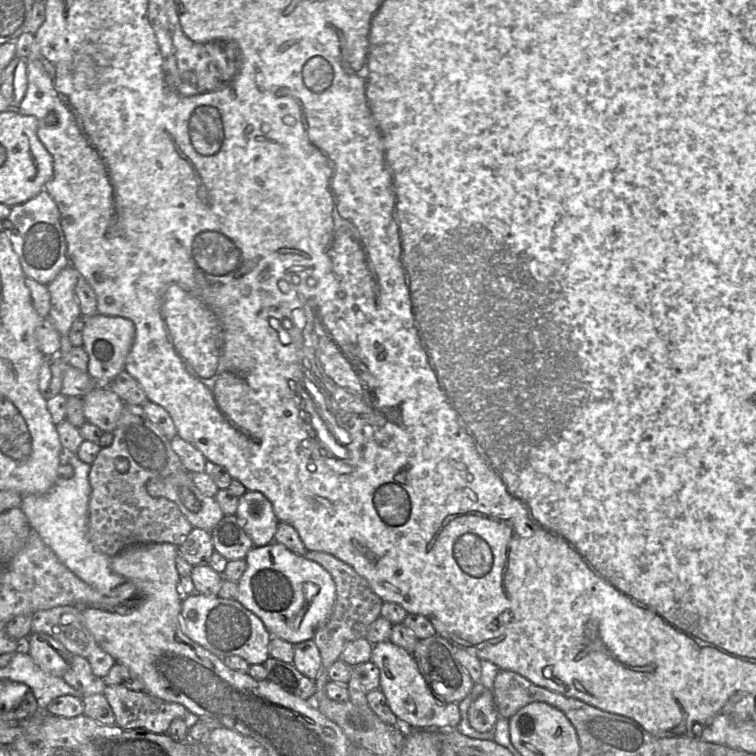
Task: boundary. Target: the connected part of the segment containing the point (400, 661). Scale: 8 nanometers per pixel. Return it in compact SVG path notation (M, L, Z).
M391 641L379 642L373 645L371 662L377 666L380 672L379 689L386 696L391 711L407 729L447 729L458 726L461 720L458 704L445 703L434 695L431 690L432 683L430 688L410 652L393 644Z

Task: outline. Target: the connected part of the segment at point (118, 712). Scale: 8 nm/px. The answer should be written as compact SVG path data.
M106 685L103 694L113 710L115 724L124 729L143 728L158 734L167 733L172 720L184 719L188 712L180 703L121 685Z

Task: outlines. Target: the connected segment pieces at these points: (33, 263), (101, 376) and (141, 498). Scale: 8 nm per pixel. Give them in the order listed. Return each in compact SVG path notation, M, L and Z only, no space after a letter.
M45 190L32 199L11 207L7 218L7 233L26 277L47 285L70 264L60 223L60 211Z
M96 313L85 317L83 347L89 356L88 373L99 384L108 384L125 368L126 359L135 339L135 325L125 317Z
M125 403L113 434L113 443L101 448L89 472L91 495L88 534L92 546L109 557L114 557L122 549L133 544L171 543L180 546L192 531L192 525L174 502L164 497L152 497L146 489L150 479L165 478L185 469L172 449L170 440L150 421L141 405L129 403Z

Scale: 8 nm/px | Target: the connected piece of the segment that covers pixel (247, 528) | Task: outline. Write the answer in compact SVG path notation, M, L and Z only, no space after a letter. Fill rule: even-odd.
M246 491L238 499L236 517L254 546L274 542L279 520L271 502L257 491Z

